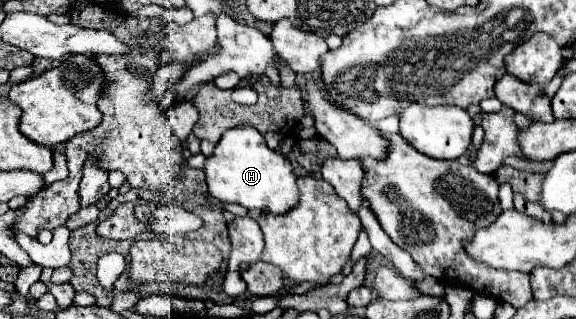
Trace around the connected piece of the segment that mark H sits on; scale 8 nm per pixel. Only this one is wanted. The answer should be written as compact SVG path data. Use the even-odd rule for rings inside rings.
M248 124L224 132L212 156L206 158L204 174L210 194L220 202L236 202L248 210L268 208L276 214L288 212L298 202L296 176L292 174L290 162L282 154L270 150L260 132Z

